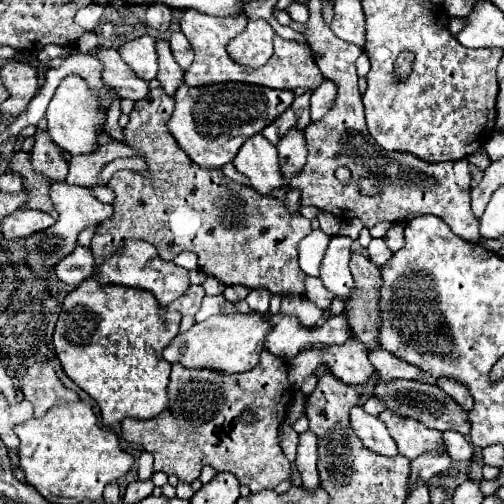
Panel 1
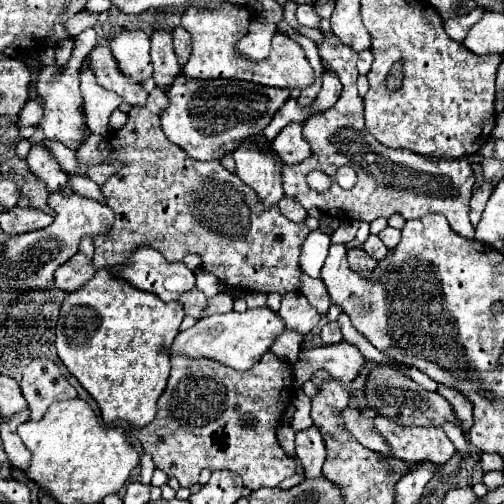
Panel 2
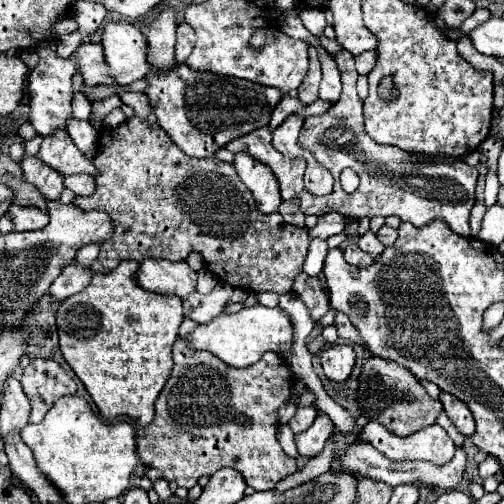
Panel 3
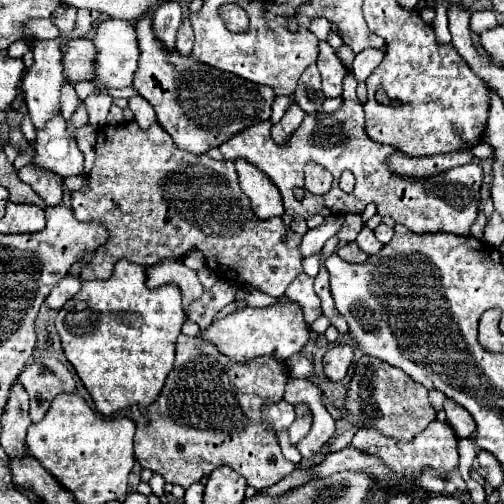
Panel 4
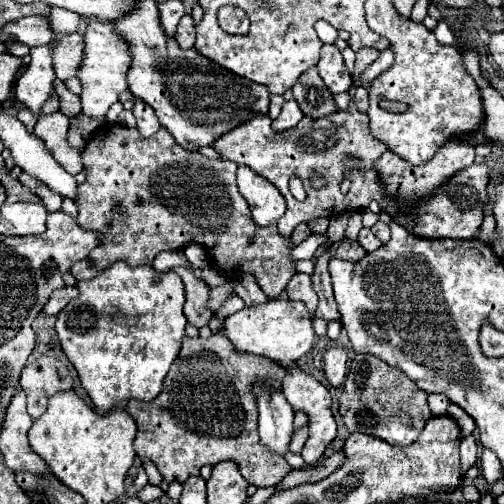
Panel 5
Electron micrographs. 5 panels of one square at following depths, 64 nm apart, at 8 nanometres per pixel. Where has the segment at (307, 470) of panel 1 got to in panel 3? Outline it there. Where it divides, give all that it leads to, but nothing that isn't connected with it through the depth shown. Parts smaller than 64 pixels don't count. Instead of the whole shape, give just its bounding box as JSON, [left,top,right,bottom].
[296,410,334,458]

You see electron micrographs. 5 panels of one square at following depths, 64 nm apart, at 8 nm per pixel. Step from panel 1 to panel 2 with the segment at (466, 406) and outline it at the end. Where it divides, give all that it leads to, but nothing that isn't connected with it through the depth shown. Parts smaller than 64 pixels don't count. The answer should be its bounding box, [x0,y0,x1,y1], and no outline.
[438,386,473,434]

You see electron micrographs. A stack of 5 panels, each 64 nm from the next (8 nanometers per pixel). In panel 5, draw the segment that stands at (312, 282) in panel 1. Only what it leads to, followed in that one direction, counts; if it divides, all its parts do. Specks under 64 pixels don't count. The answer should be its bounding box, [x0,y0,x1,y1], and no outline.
[286,274,318,316]

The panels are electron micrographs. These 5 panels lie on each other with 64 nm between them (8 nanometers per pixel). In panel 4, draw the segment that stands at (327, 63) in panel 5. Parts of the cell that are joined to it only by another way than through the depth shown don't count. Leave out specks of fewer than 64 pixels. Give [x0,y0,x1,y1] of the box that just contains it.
[318,42,346,98]

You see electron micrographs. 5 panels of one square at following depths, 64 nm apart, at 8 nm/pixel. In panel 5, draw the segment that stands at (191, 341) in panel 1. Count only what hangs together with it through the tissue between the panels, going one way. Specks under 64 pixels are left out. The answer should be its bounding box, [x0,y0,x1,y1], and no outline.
[222,298,316,366]

